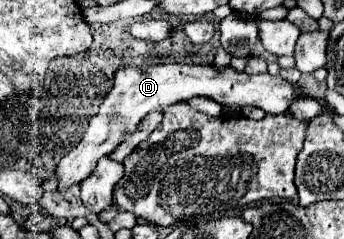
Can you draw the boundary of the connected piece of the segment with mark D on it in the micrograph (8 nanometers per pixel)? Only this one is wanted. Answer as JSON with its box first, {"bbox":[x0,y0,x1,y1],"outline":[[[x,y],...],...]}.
{"bbox":[58,65,302,191],"outline":[[[150,65],[150,67],[128,67],[120,69],[114,75],[114,87],[106,95],[100,113],[90,119],[84,139],[60,161],[58,165],[58,189],[66,191],[70,185],[80,183],[80,179],[92,173],[98,159],[112,153],[128,135],[132,135],[138,123],[154,109],[166,109],[168,105],[188,101],[194,95],[206,95],[224,107],[244,107],[254,105],[266,113],[278,115],[286,113],[290,103],[296,101],[302,93],[298,85],[288,83],[282,77],[274,75],[248,75],[228,71],[216,71],[212,65]]]}

